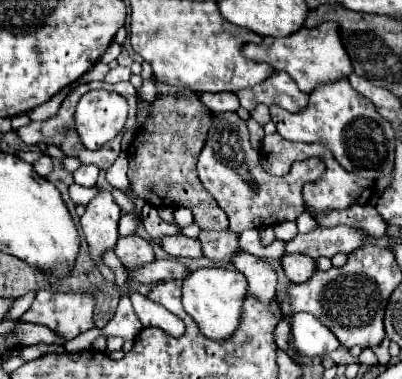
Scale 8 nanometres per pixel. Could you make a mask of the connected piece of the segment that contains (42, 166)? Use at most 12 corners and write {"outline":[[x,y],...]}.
{"outline":[[40,156],[34,162],[34,172],[46,178],[54,164],[50,156]]}

